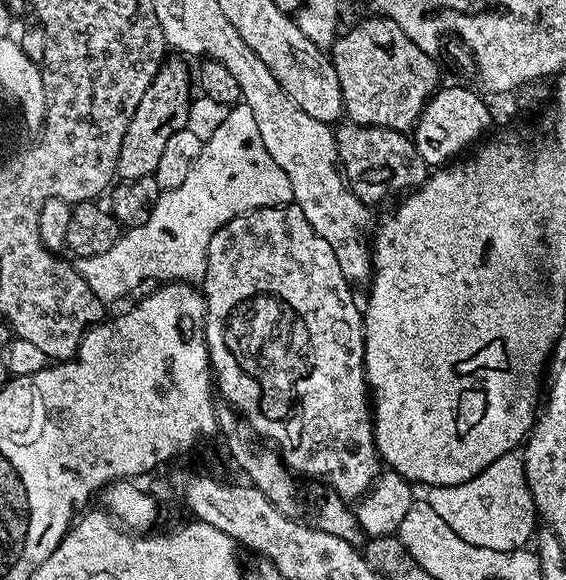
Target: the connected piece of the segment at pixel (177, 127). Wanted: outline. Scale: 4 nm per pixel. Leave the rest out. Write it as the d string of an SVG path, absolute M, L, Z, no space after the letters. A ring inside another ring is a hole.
M169 56L160 64L158 75L154 75L150 87L146 87L142 103L138 103L134 119L130 119L130 127L126 127L122 151L118 151L116 171L124 181L153 176L170 135L186 128L194 96L194 77L192 73L188 74L187 63L183 56Z

